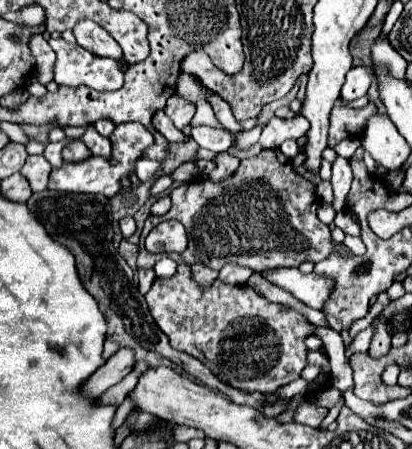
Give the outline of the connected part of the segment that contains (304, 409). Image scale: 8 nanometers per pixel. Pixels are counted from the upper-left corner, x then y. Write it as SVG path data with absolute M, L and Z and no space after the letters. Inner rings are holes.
M304 402L304 406L300 406L300 410L296 412L296 422L300 424L306 424L306 426L312 426L312 428L318 428L322 418L328 414L326 408L320 408L320 406L314 406L314 404L308 404Z

